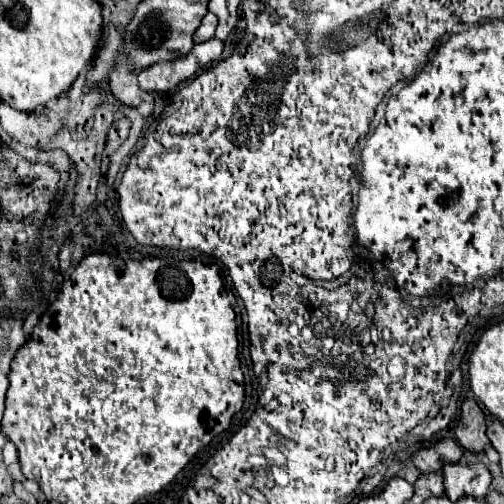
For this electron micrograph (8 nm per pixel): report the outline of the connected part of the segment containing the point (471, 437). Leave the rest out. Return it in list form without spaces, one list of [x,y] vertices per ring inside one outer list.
[[[466,398],[462,400],[460,406],[460,416],[456,420],[456,428],[454,434],[458,438],[458,444],[470,452],[482,452],[486,444],[490,444],[488,436],[486,436],[486,420],[484,420],[484,412],[480,410],[480,406]]]

